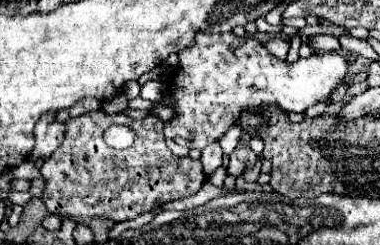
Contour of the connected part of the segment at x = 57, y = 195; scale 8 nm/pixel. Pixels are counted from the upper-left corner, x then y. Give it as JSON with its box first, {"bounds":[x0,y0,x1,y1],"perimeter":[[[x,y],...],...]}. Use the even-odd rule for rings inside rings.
{"bounds":[41,110,203,223],"perimeter":[[[103,110],[65,121],[63,143],[41,167],[41,177],[45,179],[41,199],[49,213],[75,219],[103,217],[119,223],[135,219],[163,203],[195,195],[203,185],[201,161],[175,157],[165,145],[161,123],[163,121],[157,115],[134,121],[123,113],[107,114]],[[112,124],[127,124],[135,131],[131,149],[117,151],[107,147],[103,134]]]}

